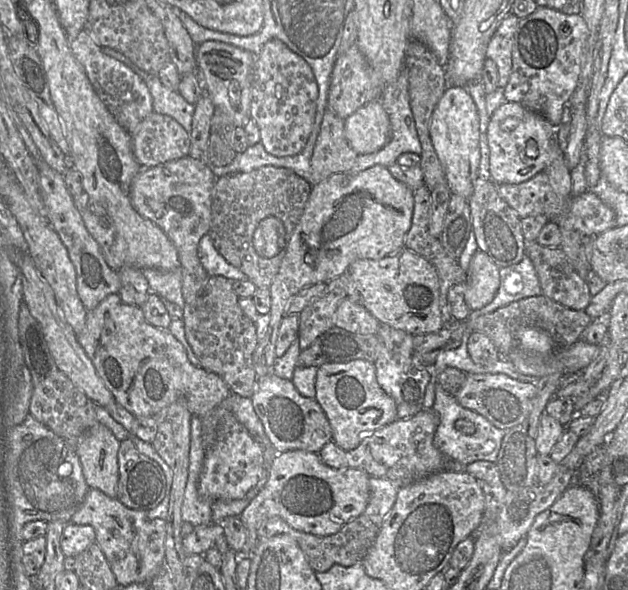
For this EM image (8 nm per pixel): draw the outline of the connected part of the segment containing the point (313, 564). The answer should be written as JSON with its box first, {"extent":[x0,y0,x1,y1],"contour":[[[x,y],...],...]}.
{"extent":[258,514,379,572],"contour":[[[361,514],[349,521],[335,534],[328,536],[316,536],[310,533],[293,529],[280,517],[271,517],[265,520],[258,529],[258,540],[267,539],[276,535],[285,534],[293,538],[304,553],[310,567],[315,572],[325,572],[333,565],[338,564],[344,567],[354,565],[361,561],[379,532],[377,527],[366,515]]]}

